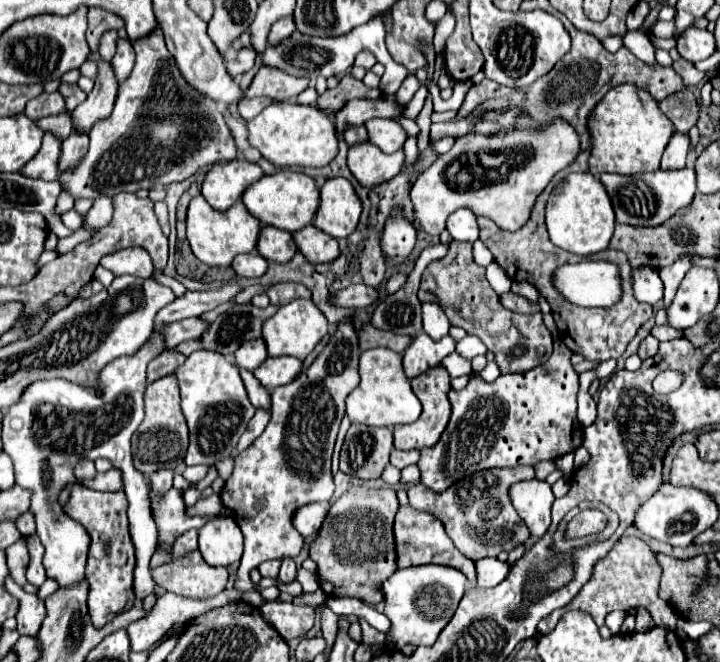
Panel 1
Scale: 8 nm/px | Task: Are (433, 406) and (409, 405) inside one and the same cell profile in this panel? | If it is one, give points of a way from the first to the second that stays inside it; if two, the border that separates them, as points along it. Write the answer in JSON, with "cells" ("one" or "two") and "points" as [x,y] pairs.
{"cells":"two","points":[[392,428],[396,427],[397,425],[404,425],[415,422],[420,417],[420,414],[422,414],[422,403],[414,394],[410,380]]}

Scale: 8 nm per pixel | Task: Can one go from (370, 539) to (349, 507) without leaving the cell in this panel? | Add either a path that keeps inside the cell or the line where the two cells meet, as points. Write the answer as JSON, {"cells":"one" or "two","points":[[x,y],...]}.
{"cells":"one","points":[[361,523]]}

